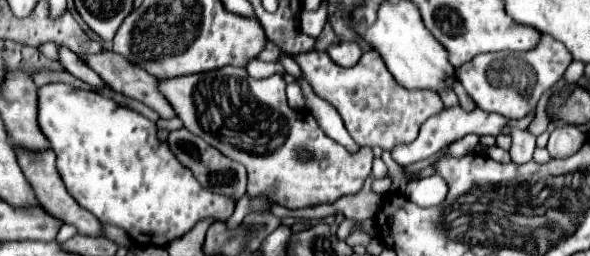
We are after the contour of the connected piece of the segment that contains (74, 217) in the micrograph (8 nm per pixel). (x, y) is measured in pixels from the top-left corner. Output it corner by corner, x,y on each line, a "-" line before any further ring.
16,149
16,153
18,153
18,163
20,163
20,167
22,167
28,183
32,185
32,189
34,189
34,193
36,193
36,197
42,203
42,207
44,207
46,213
50,213
52,217
58,217
60,221
64,221
68,225
74,225
80,235
86,235
86,237
106,237
104,229
102,229
102,223
90,211
82,209
74,201
74,197
70,197
70,193
66,191
66,185
64,185
60,173
56,169
56,153
52,149
38,151
38,153

